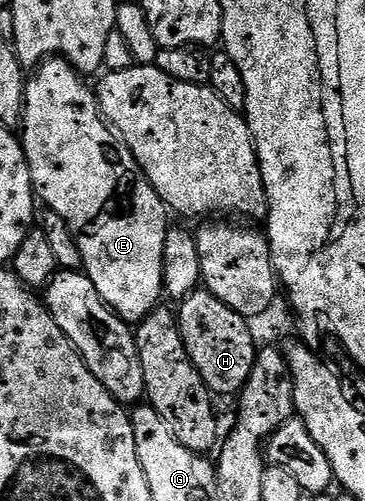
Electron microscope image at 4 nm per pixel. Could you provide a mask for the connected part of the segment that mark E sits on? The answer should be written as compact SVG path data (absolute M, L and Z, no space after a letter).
M60 59L46 60L28 78L25 86L25 115L23 118L23 128L19 133L19 140L25 147L25 158L31 171L33 192L36 200L40 204L42 201L42 206L45 209L55 211L55 215L59 215L59 219L63 219L67 223L69 230L73 232L74 237L77 239L77 246L81 252L83 271L91 279L91 283L95 283L95 291L99 291L99 295L104 299L105 304L122 321L126 323L140 323L144 317L151 315L154 309L158 308L163 301L163 290L165 287L163 283L163 251L165 250L165 240L171 228L171 222L169 222L170 214L167 212L167 206L161 202L161 197L155 191L155 187L147 179L145 172L139 167L135 155L131 155L131 151L127 148L125 142L113 132L112 125L102 117L101 106L97 104L96 92L91 88L91 85L89 89L89 85L85 81L88 80L82 74L78 73L68 61Z

